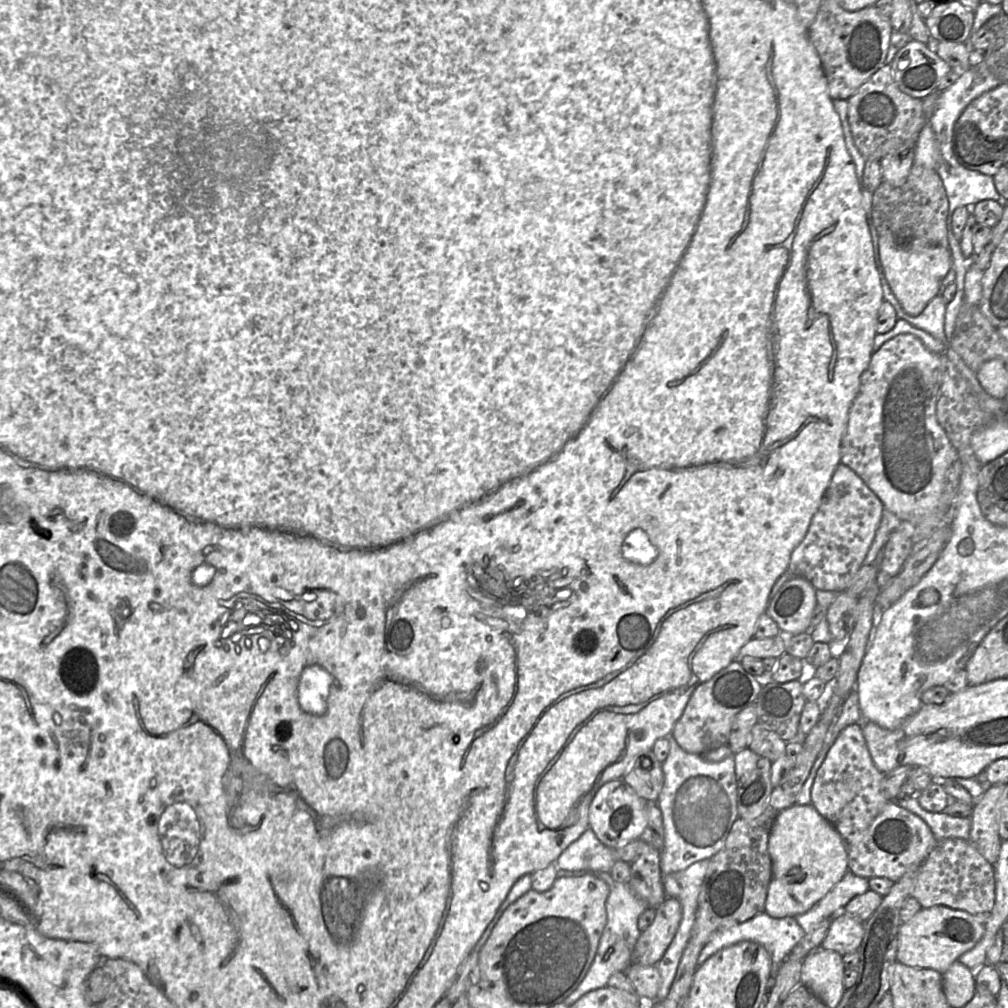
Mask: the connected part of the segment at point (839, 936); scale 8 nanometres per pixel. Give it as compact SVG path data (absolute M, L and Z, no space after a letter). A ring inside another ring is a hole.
M840 911L835 915L820 948L845 955L858 950L864 936L864 922Z

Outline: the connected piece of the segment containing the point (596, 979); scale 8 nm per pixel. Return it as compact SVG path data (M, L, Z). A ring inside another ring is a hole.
M607 881L609 896L606 901L607 922L601 935L595 958L585 978L565 1000L567 1007L573 1005L590 991L605 988L608 980L615 972L625 972L632 963L635 944L641 934L637 922L639 916L647 909L646 903L640 899L628 884Z

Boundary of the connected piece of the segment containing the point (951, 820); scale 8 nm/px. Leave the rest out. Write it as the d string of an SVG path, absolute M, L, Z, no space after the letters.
M917 795L893 801L896 801L900 807L919 816L929 826L937 842L947 838L969 840L971 829L970 817L959 818L951 816L944 811L927 811L920 806Z

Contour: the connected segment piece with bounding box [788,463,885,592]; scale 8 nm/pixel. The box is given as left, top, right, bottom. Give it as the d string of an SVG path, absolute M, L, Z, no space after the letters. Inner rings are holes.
M839 463L805 537L791 554L788 571L806 579L815 589L845 591L863 565L884 513L877 495L851 468Z

